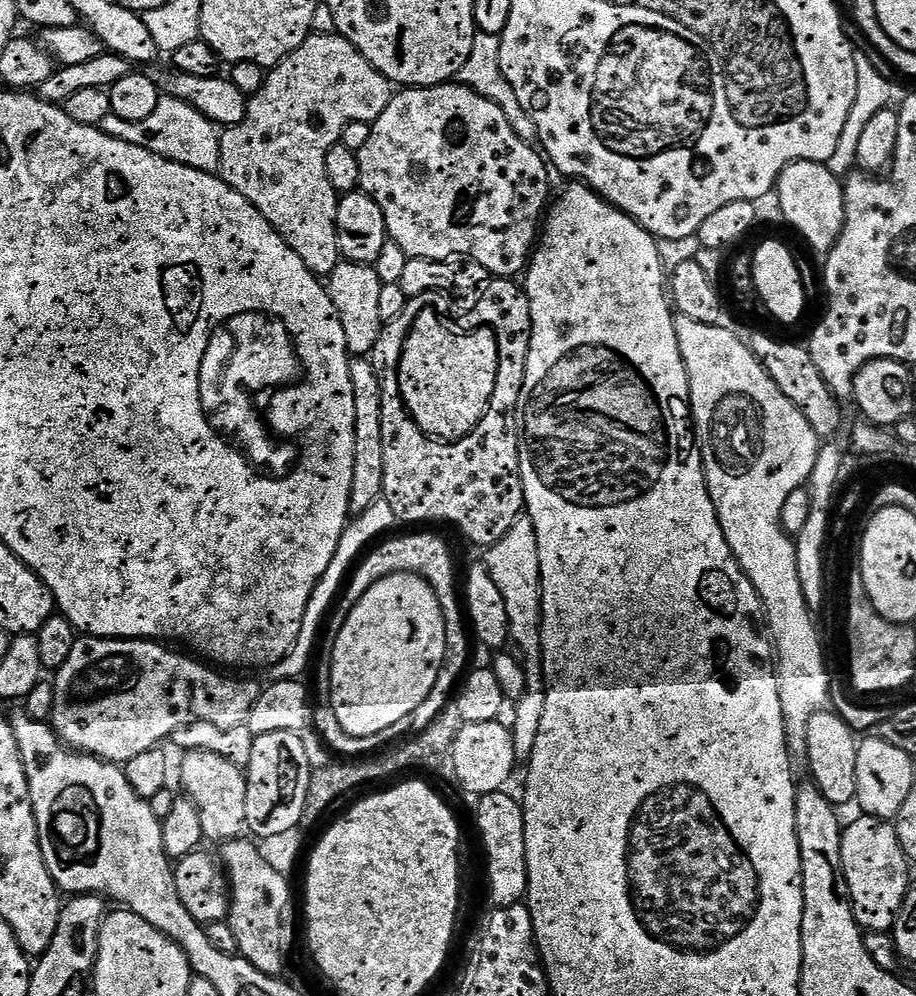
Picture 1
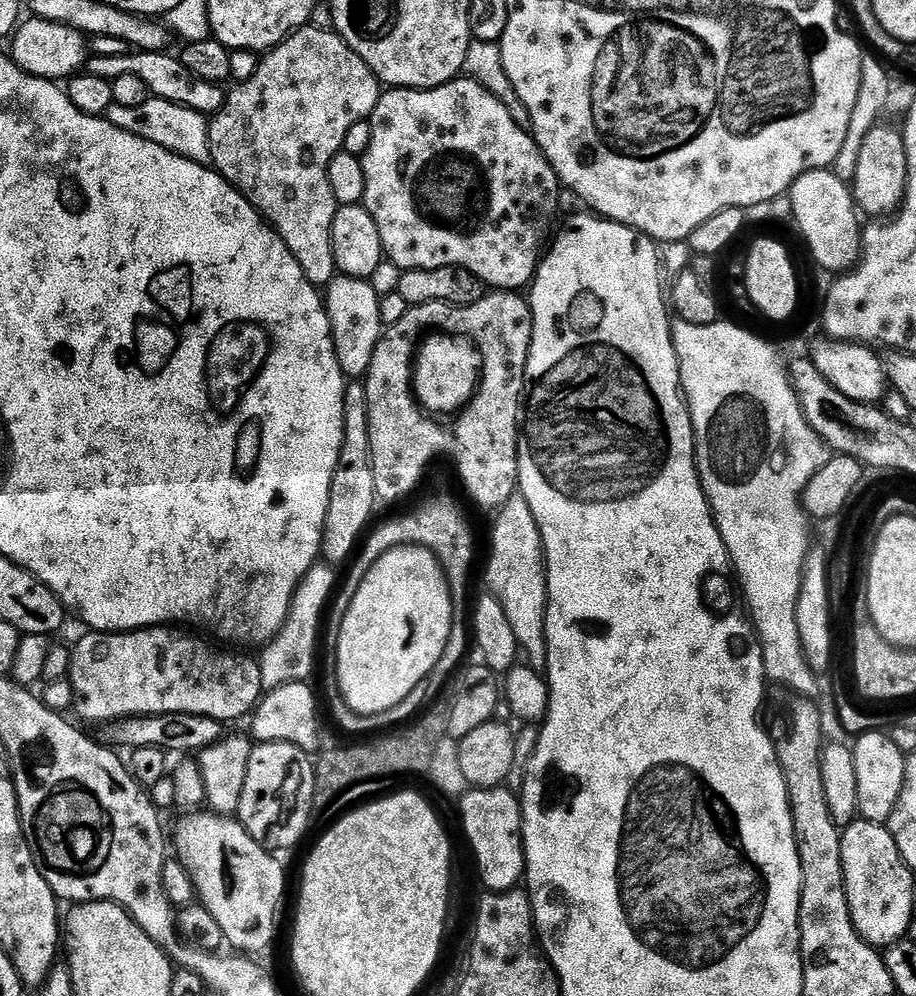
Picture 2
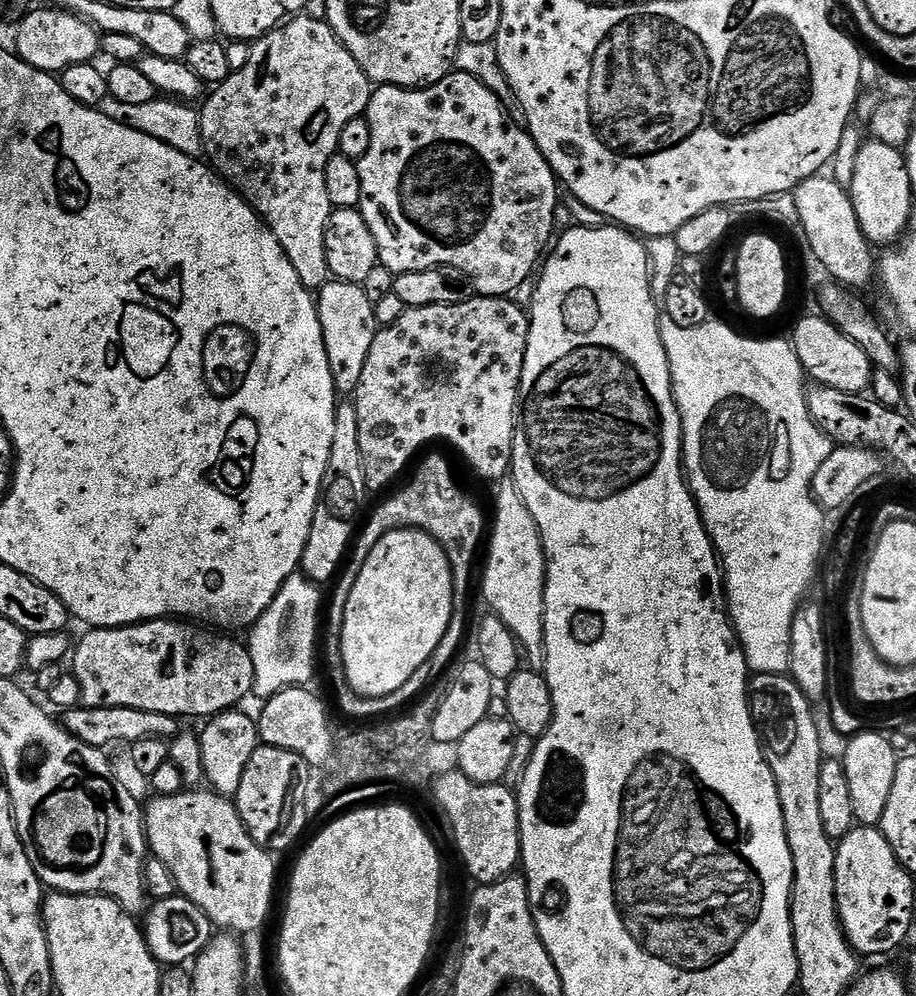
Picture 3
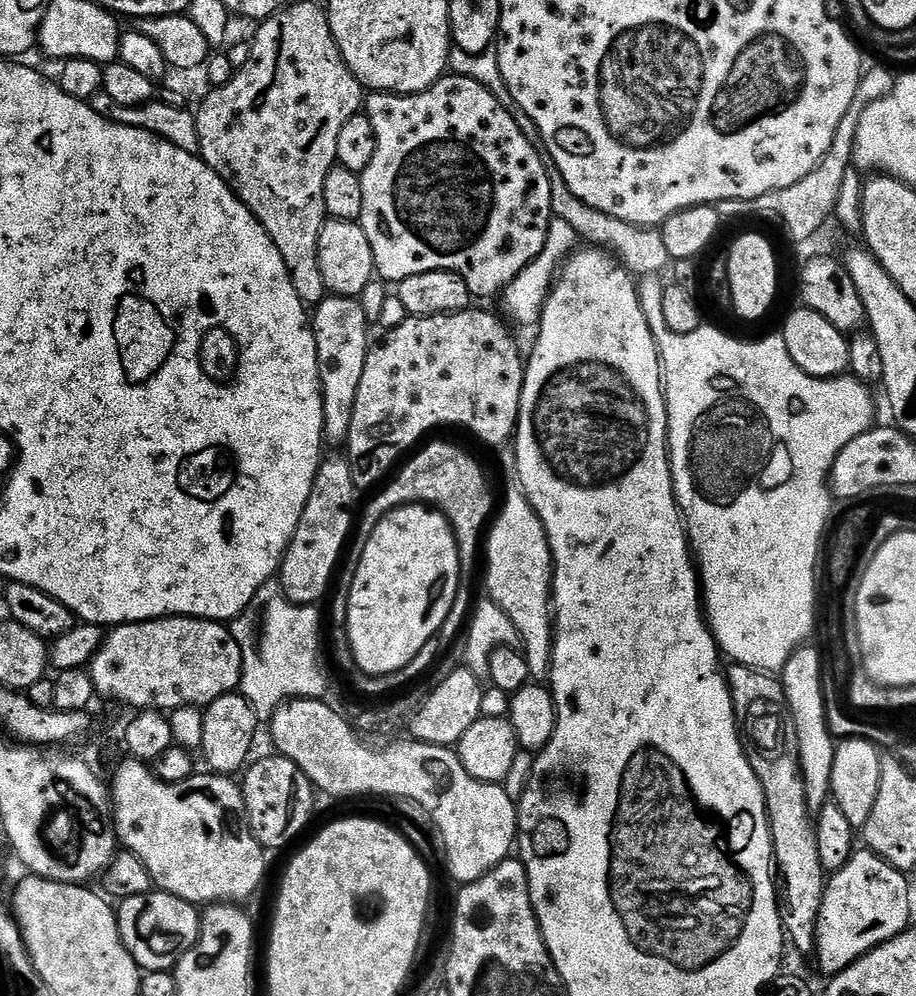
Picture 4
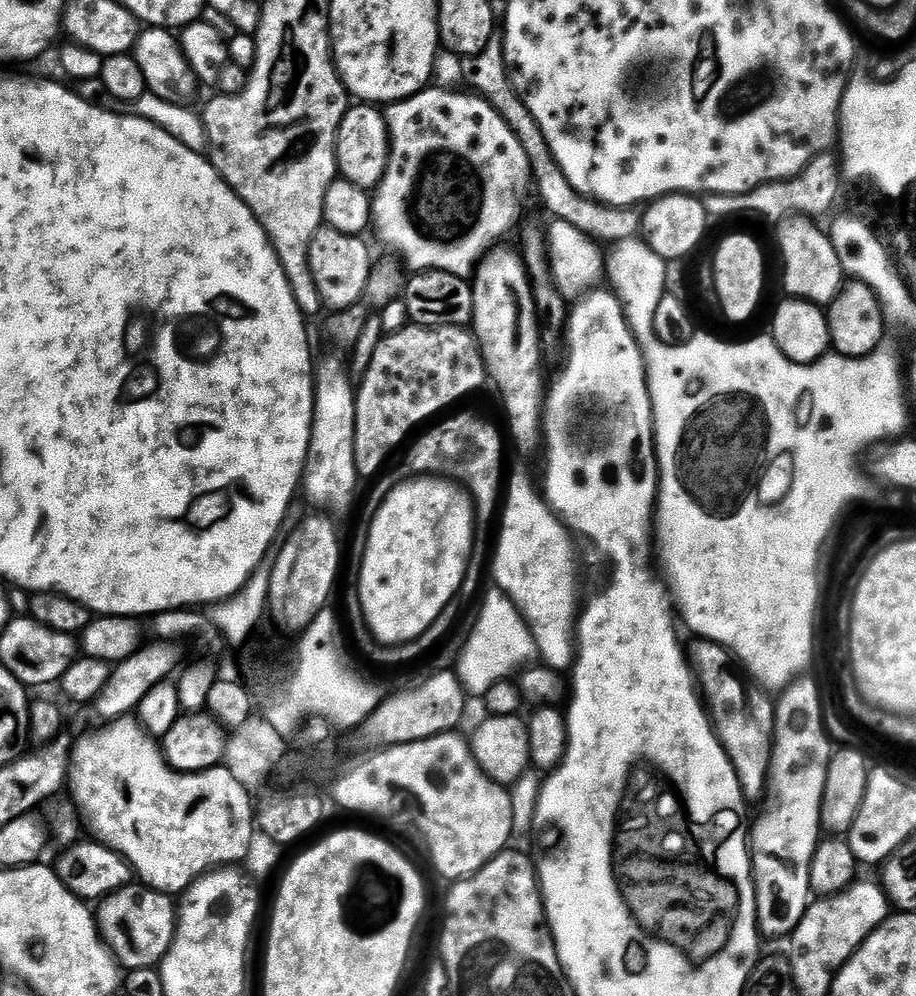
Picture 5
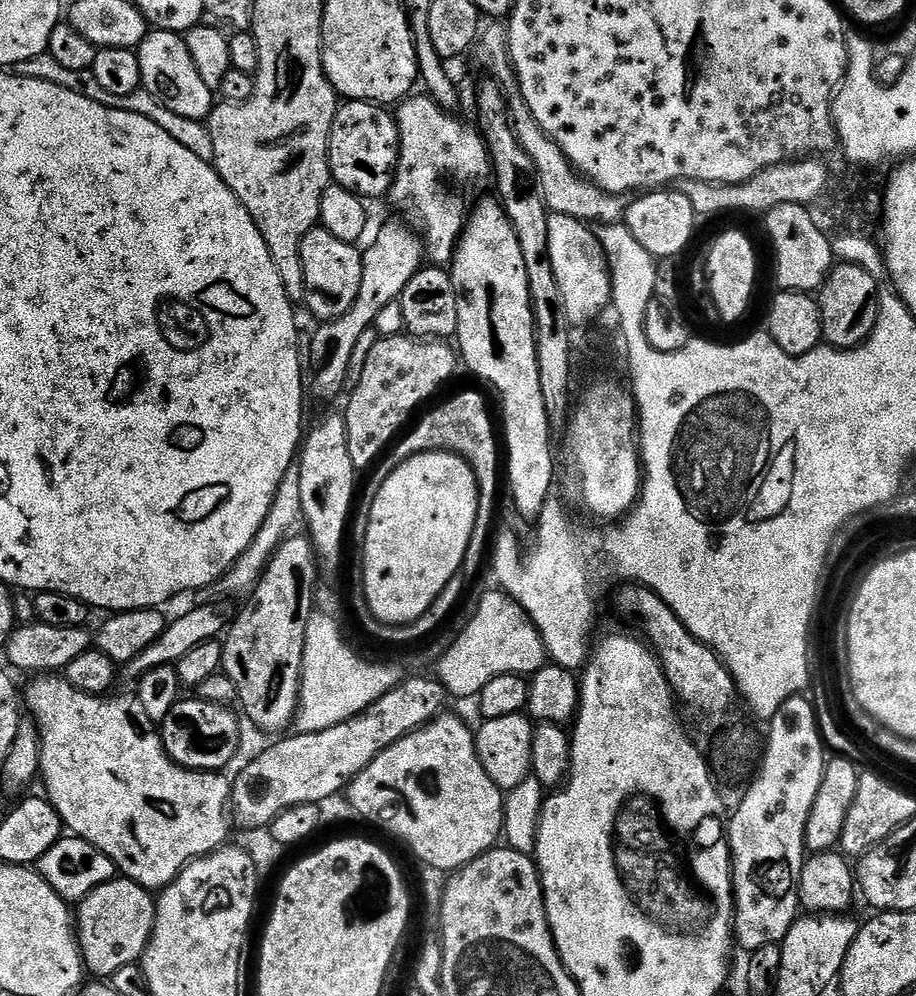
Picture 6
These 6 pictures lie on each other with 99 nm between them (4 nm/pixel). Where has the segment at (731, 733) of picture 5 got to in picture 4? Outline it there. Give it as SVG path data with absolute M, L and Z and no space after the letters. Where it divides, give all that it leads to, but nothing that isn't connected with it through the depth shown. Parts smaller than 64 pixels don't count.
M733 663L727 669L728 689L736 707L736 718L739 721L743 739L746 741L748 761L758 774L758 782L762 782L762 790L768 807L768 825L772 831L772 850L778 872L784 875L782 880L782 900L786 907L782 912L784 930L787 939L800 952L811 953L816 946L816 923L824 897L826 873L822 866L822 858L818 858L818 842L816 841L816 825L813 813L808 806L804 781L800 774L800 743L796 737L796 727L792 721L792 711L786 698L783 683L775 675L760 672L757 668L747 668Z

